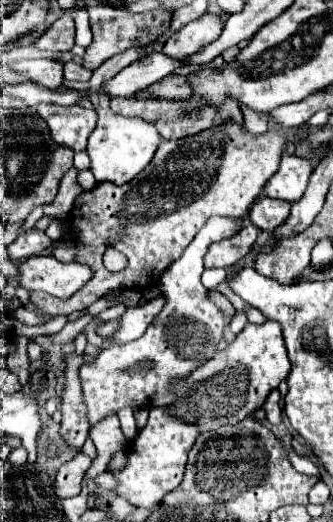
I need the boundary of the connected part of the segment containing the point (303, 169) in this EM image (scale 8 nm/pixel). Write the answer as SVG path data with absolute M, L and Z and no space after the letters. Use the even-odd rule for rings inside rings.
M283 154L281 166L264 186L264 193L270 198L295 202L305 192L312 172L311 162L307 158ZM283 164L295 164L295 166L283 166Z

